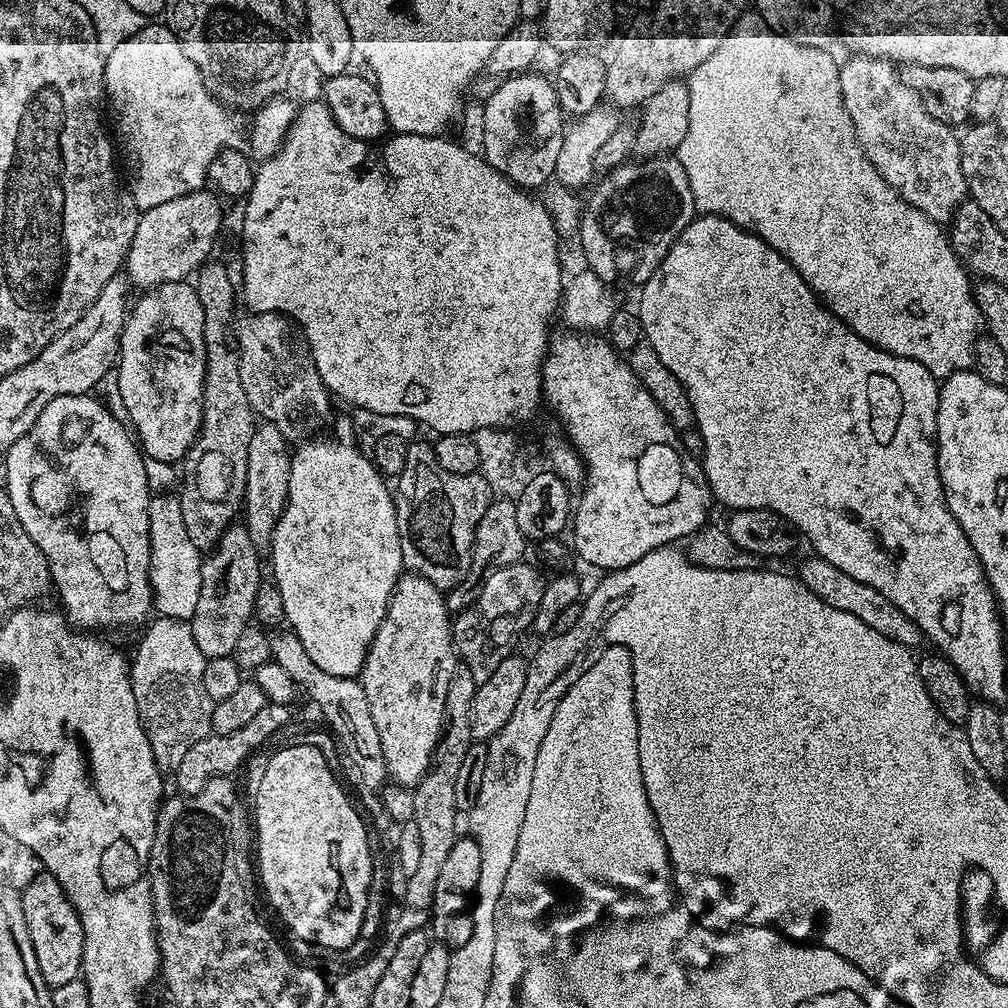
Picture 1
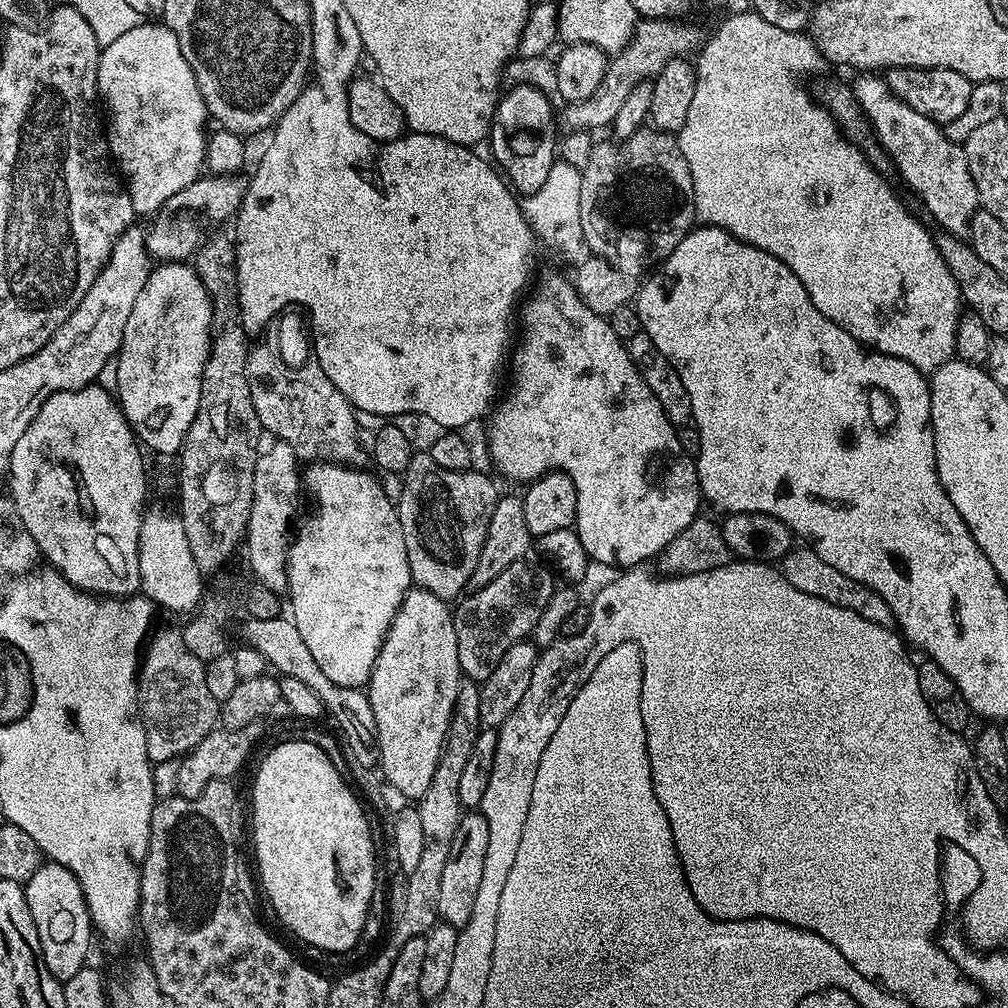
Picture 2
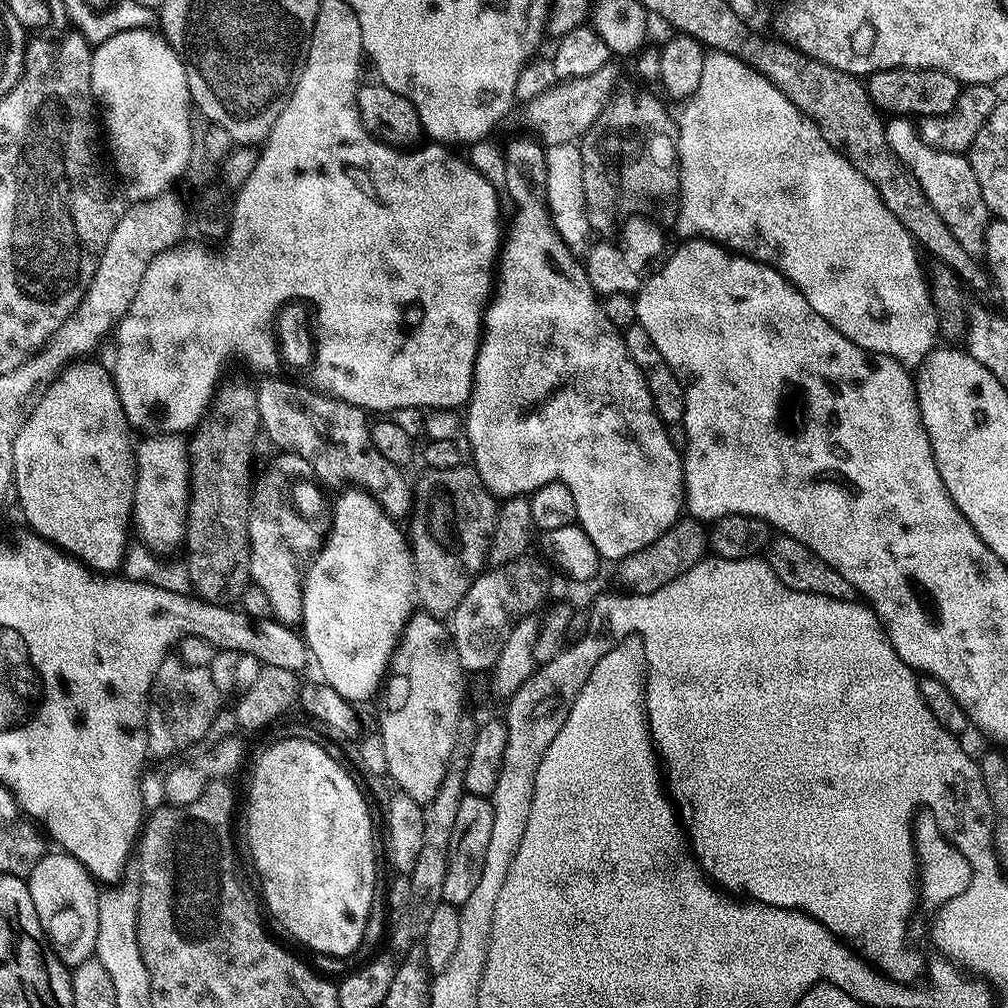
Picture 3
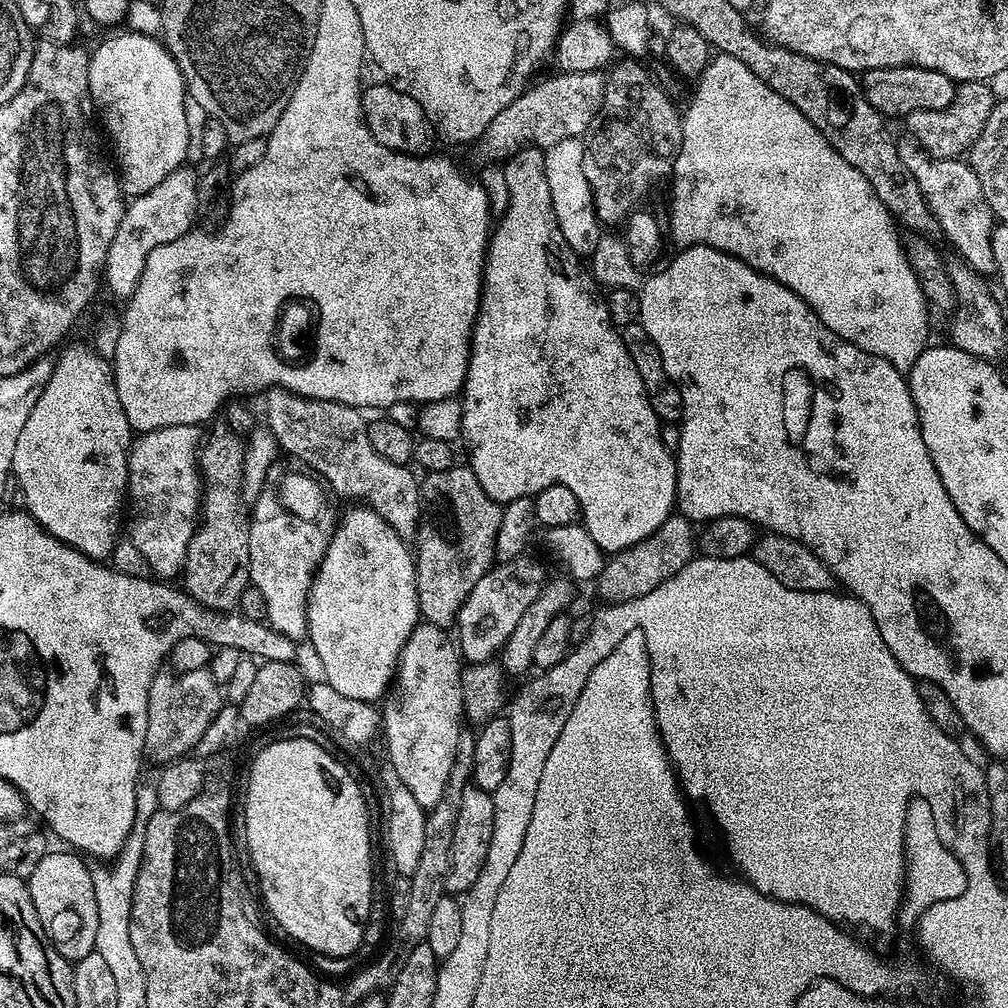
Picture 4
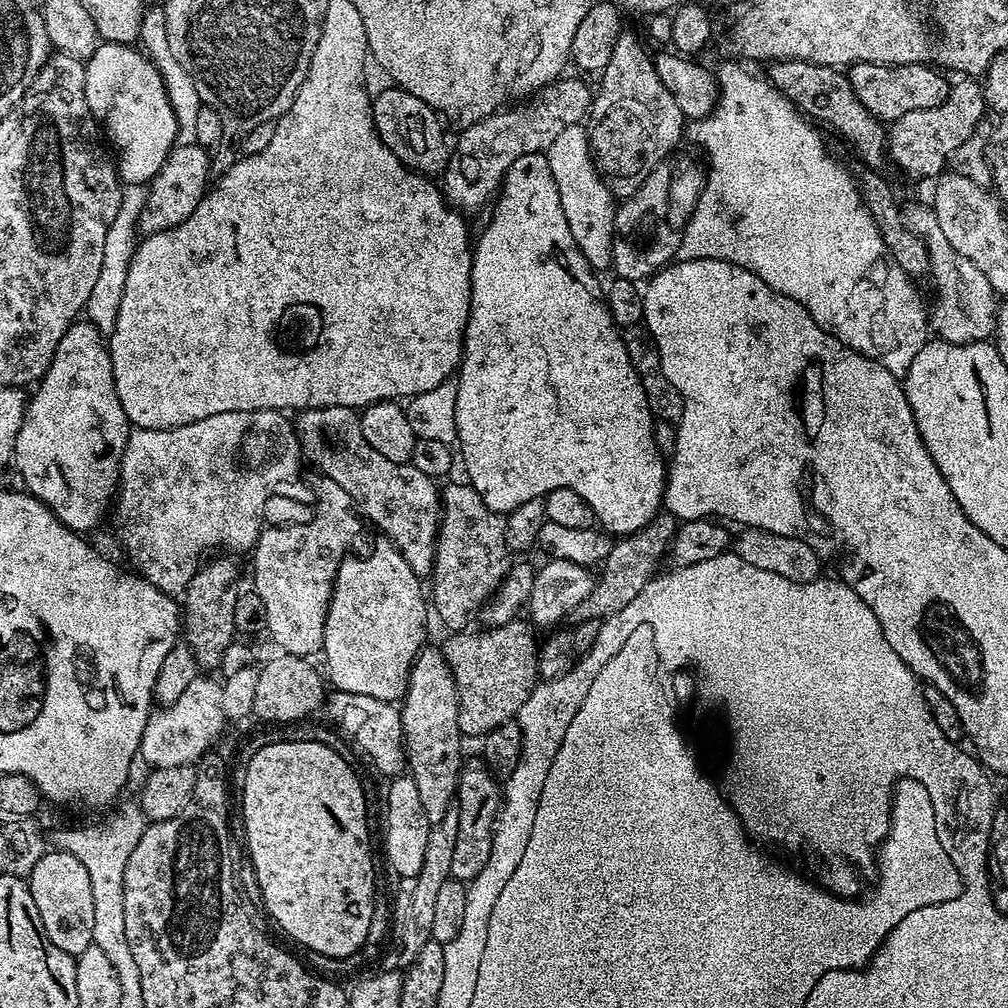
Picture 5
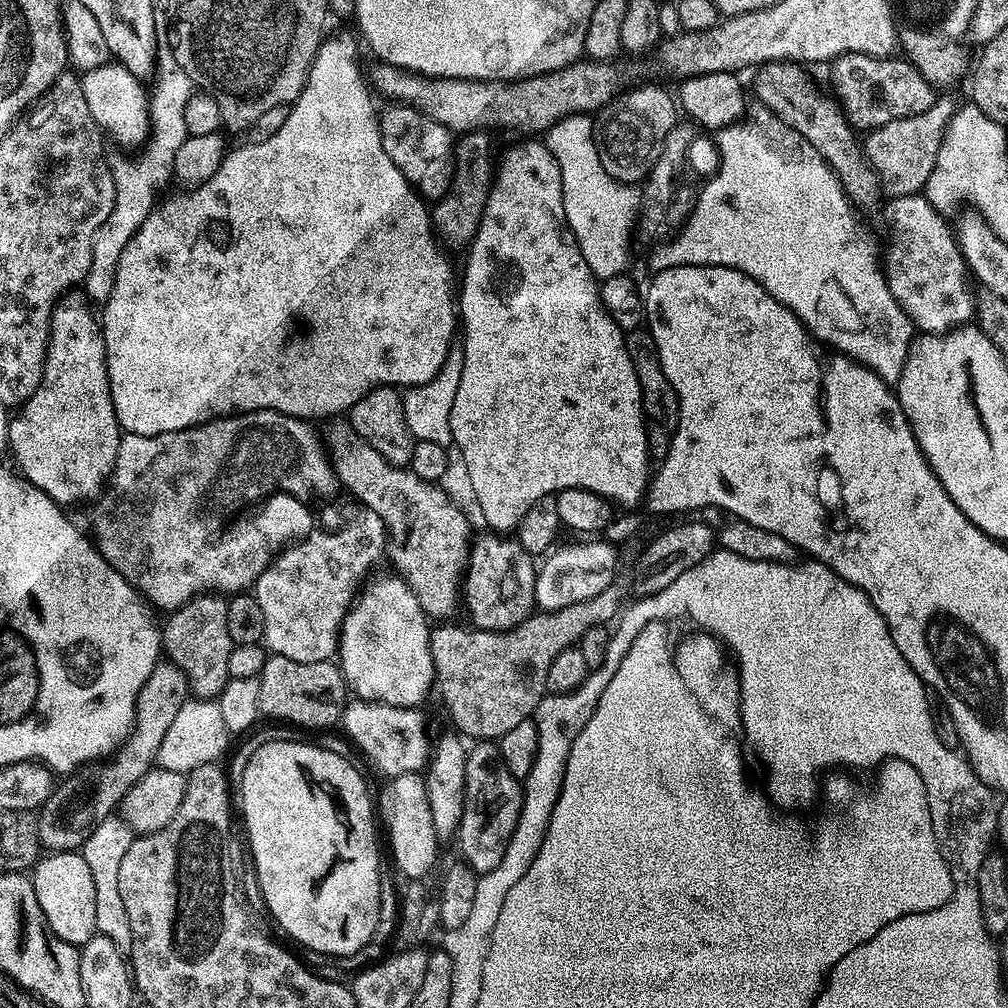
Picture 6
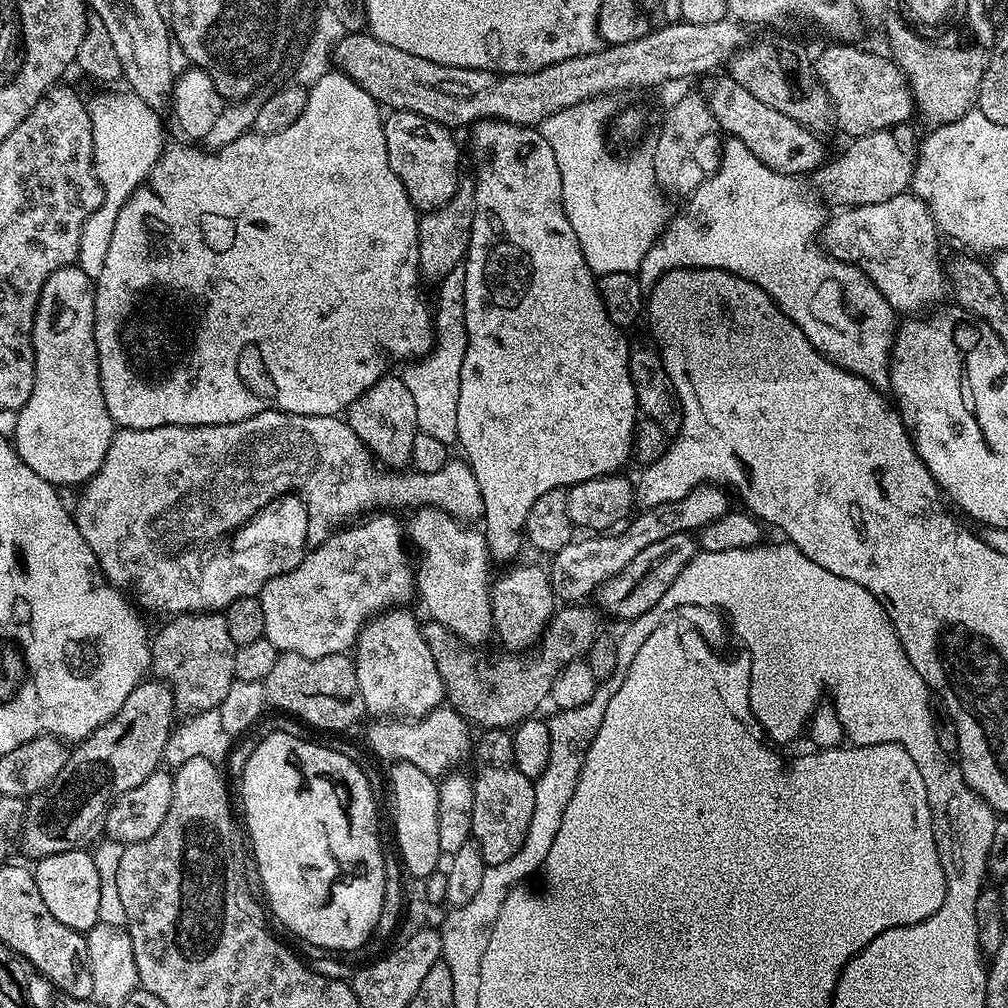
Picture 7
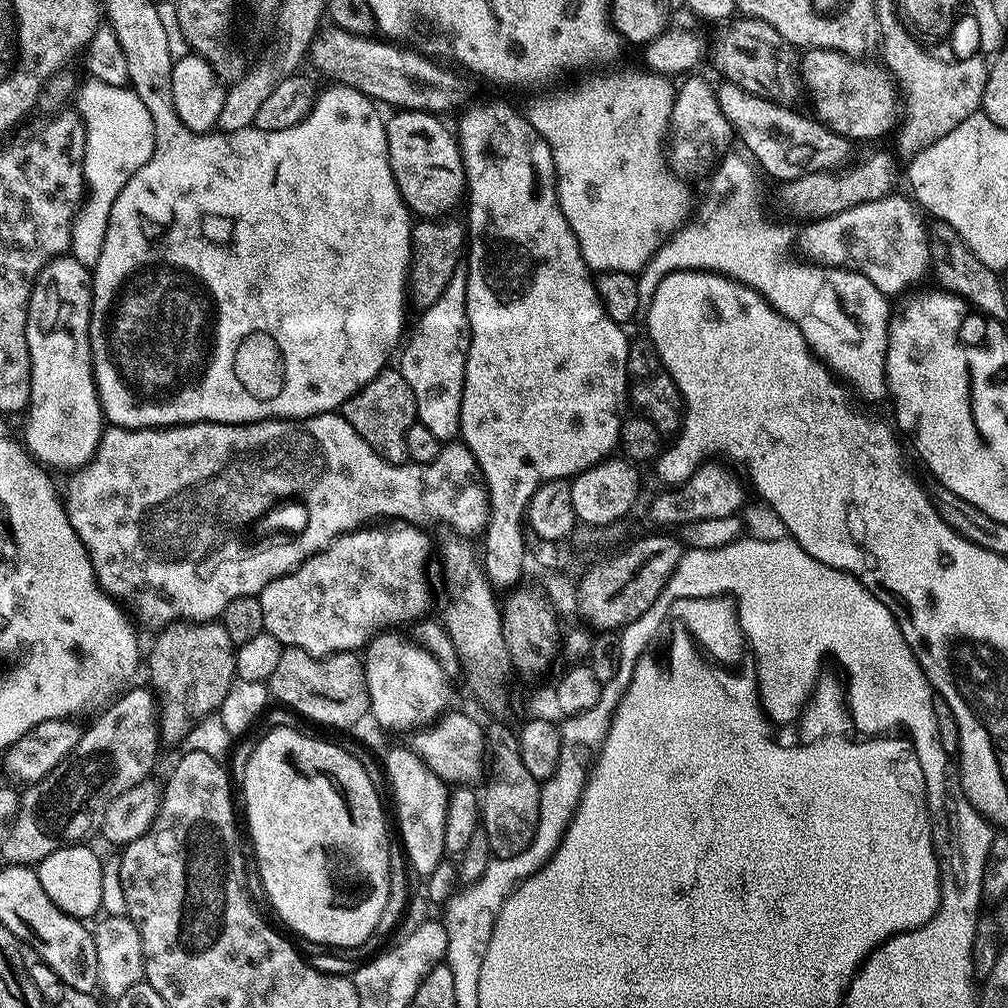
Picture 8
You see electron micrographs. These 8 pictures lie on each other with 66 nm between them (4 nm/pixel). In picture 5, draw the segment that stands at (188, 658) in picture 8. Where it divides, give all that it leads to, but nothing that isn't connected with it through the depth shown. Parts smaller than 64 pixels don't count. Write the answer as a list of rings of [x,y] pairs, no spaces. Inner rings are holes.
[[[216,554],[205,559],[182,593],[182,640],[204,670],[219,669],[222,654],[226,654],[226,646],[234,643],[237,635],[234,626],[234,602],[238,591],[236,579],[240,572],[228,556],[231,555]]]

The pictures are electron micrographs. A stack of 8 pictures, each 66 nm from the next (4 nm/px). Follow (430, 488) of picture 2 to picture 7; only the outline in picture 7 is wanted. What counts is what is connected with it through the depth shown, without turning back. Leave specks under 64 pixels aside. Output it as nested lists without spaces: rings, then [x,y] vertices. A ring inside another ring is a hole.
[[[516,562],[505,576],[500,576],[491,581],[492,626],[495,635],[500,635],[500,640],[505,644],[505,649],[520,654],[531,649],[542,636],[549,620],[552,619],[553,605],[548,605],[554,600],[552,585],[549,584],[549,573],[536,564],[520,564]],[[532,603],[544,604],[540,608],[540,616],[532,616],[528,620],[528,607]]]

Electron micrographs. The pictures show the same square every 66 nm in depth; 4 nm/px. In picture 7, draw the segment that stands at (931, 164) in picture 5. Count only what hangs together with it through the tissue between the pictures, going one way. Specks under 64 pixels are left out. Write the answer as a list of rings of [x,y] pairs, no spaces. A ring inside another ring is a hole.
[[[904,126],[895,130],[884,128],[881,132],[855,137],[849,143],[852,145],[848,152],[842,153],[837,160],[829,159],[811,173],[810,180],[820,187],[819,195],[829,205],[832,203],[836,210],[857,208],[874,202],[890,202],[890,198],[905,195],[915,174],[918,157],[917,149],[912,149],[912,136],[906,129]]]

